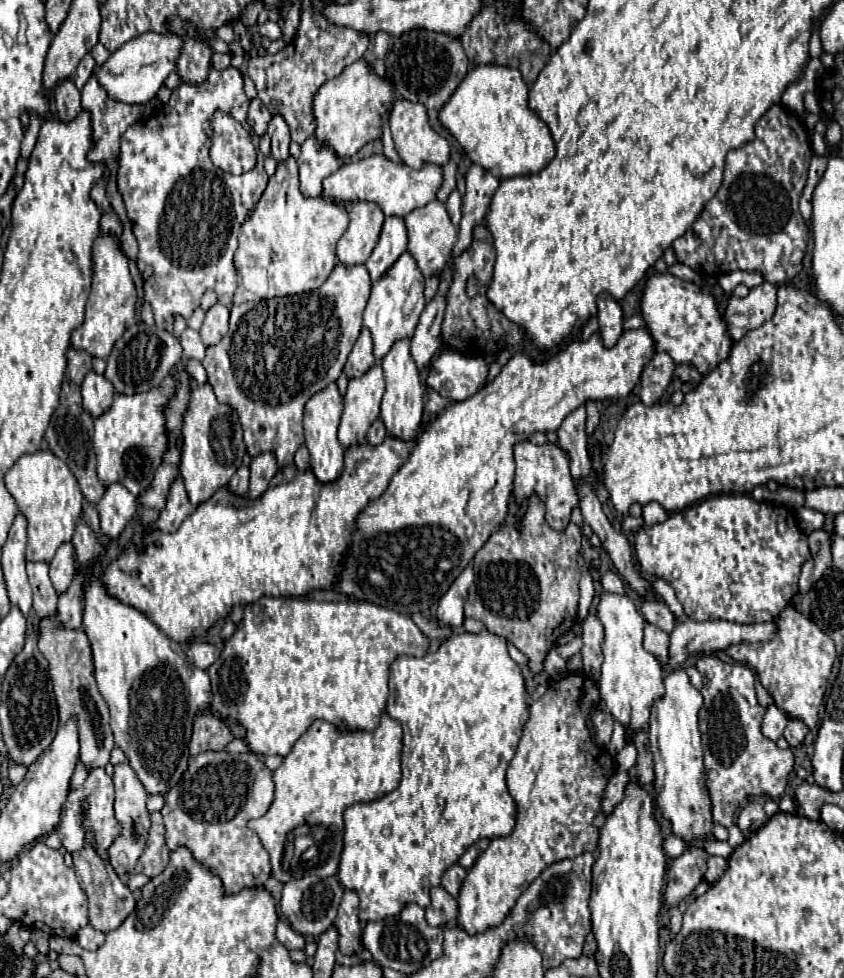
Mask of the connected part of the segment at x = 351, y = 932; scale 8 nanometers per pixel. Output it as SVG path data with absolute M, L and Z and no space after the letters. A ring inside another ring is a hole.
M345 891L335 925L341 935L339 951L345 955L357 953L361 947L361 923L357 919L357 895L353 895L353 891Z

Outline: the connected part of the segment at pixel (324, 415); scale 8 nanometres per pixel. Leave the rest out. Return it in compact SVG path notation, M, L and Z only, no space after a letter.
M331 383L325 387L325 391L319 391L305 403L305 417L303 417L303 427L305 427L305 445L311 453L311 469L317 475L321 483L331 483L339 477L343 471L343 445L337 439L337 427L339 419L343 413L343 397L337 389L337 383Z

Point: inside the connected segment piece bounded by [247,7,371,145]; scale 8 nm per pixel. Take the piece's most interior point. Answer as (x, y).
(286, 82)

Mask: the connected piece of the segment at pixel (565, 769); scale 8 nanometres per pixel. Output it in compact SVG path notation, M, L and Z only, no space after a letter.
M569 673L551 683L545 695L531 703L531 717L525 725L517 753L507 767L507 787L517 803L517 825L511 835L491 839L489 847L479 855L469 869L459 891L459 917L457 923L469 933L483 933L489 927L503 923L523 889L537 879L537 875L551 863L581 855L581 851L595 851L599 829L593 825L595 815L601 811L601 799L609 777L615 771L615 761L605 747L597 747L591 739L587 719L599 705L599 687L595 679Z

